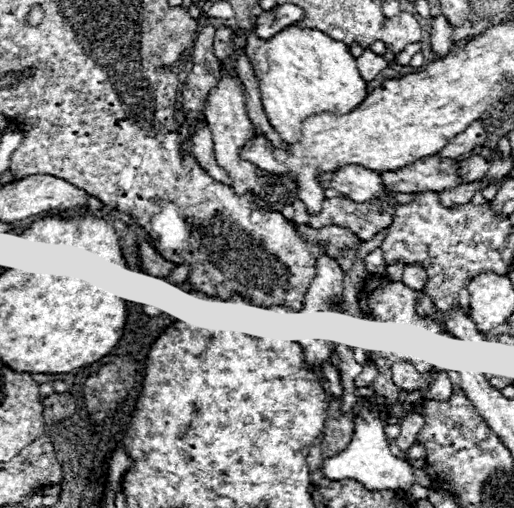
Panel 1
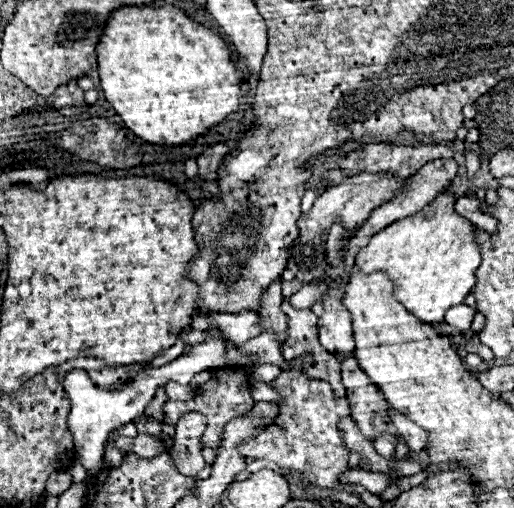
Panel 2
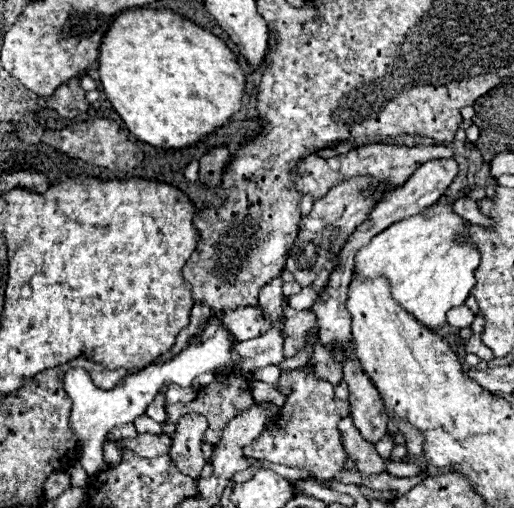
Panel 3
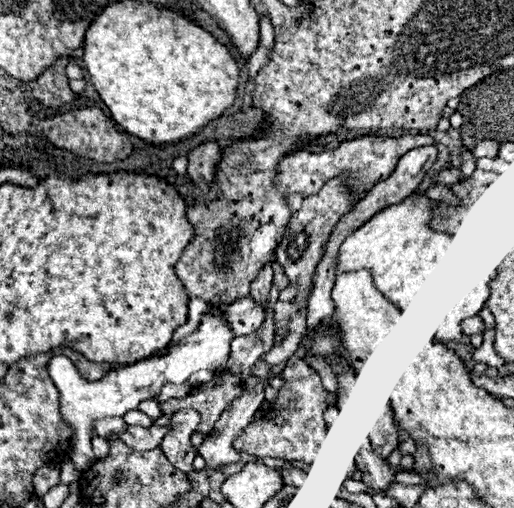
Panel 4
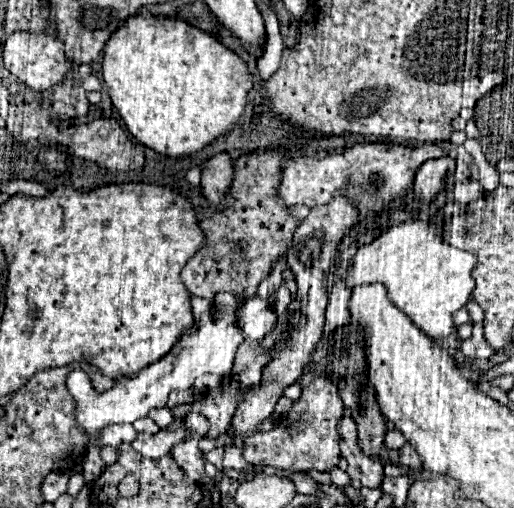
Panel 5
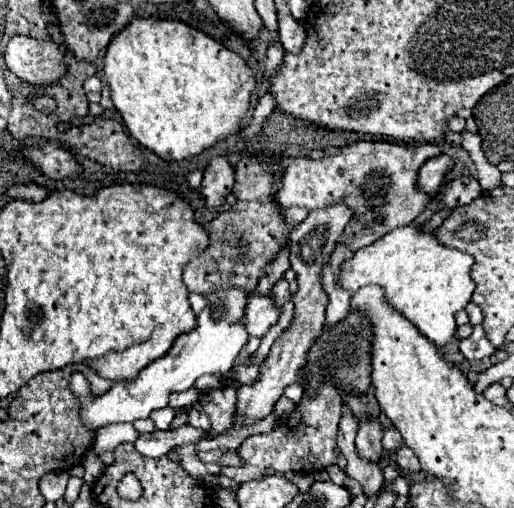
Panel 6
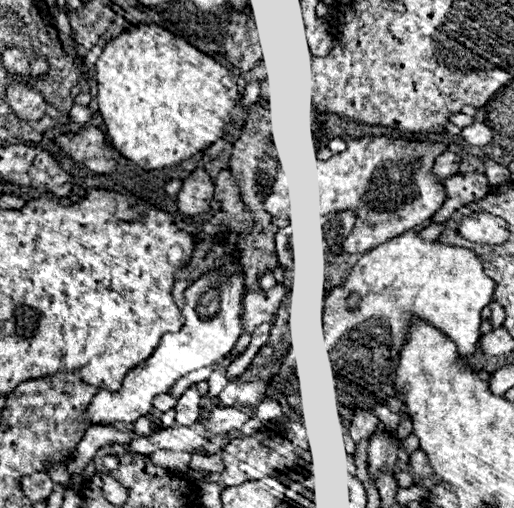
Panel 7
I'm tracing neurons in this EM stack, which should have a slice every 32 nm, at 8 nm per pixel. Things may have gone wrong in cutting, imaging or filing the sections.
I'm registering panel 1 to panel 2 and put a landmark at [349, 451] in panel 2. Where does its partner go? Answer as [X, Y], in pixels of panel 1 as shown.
[473, 205]

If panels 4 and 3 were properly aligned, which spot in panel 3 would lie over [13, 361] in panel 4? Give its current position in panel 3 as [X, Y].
[31, 374]

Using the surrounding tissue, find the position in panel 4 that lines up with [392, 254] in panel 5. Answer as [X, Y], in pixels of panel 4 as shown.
[376, 242]

